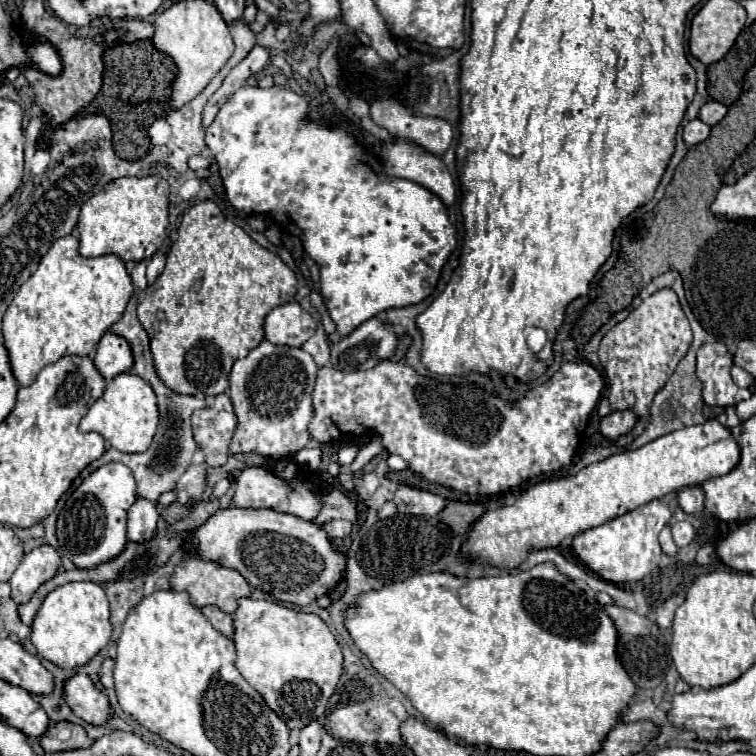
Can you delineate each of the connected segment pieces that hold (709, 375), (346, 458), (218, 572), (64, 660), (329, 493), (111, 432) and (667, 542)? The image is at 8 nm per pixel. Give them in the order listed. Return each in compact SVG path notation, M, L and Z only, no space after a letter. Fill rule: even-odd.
M722 342L704 344L698 350L696 374L704 384L702 398L708 406L734 406L746 398L750 398L748 388L740 388L730 378L732 356Z
M350 444L350 446L344 446L340 452L338 452L338 462L340 464L352 464L356 454L358 454L360 446L358 444Z
M196 552L184 556L180 560L180 564L174 568L174 574L170 578L170 588L174 592L188 592L190 602L196 608L212 604L212 606L218 606L222 612L228 612L228 614L232 614L236 610L236 606L238 606L236 600L238 598L244 598L244 596L252 594L250 584L242 578L240 572L224 568L224 566L220 566L216 562L204 562Z
M68 582L44 598L34 616L30 640L42 658L64 670L72 670L94 658L108 644L110 634L110 608L102 586L94 582Z
M326 490L322 494L322 512L318 516L318 522L324 520L334 520L334 518L342 518L342 520L350 520L356 522L358 520L358 506L356 502L342 490Z
M122 372L116 378L112 378L102 398L98 398L94 406L88 408L86 416L80 420L82 432L98 432L106 438L110 446L114 446L120 452L146 452L156 428L158 406L154 390L140 376L134 376L130 372Z
M664 526L664 528L662 528L662 532L660 532L660 546L662 546L662 550L664 550L666 554L676 554L678 546L676 546L674 540L672 540L670 526Z

